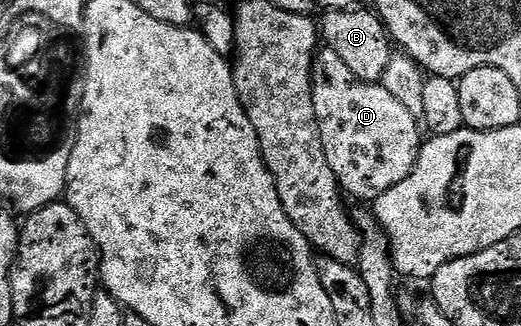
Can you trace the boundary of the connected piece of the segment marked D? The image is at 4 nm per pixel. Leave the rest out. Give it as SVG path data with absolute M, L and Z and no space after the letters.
M320 49L312 66L312 96L318 129L322 133L322 149L326 149L326 161L330 161L330 169L334 169L334 177L345 196L353 195L360 199L356 201L375 201L382 197L382 193L394 189L394 185L410 177L420 156L422 123L410 113L410 109L406 109L406 105L402 105L402 101L398 101L398 97L394 97L394 93L390 93L390 89L356 79L338 53Z

